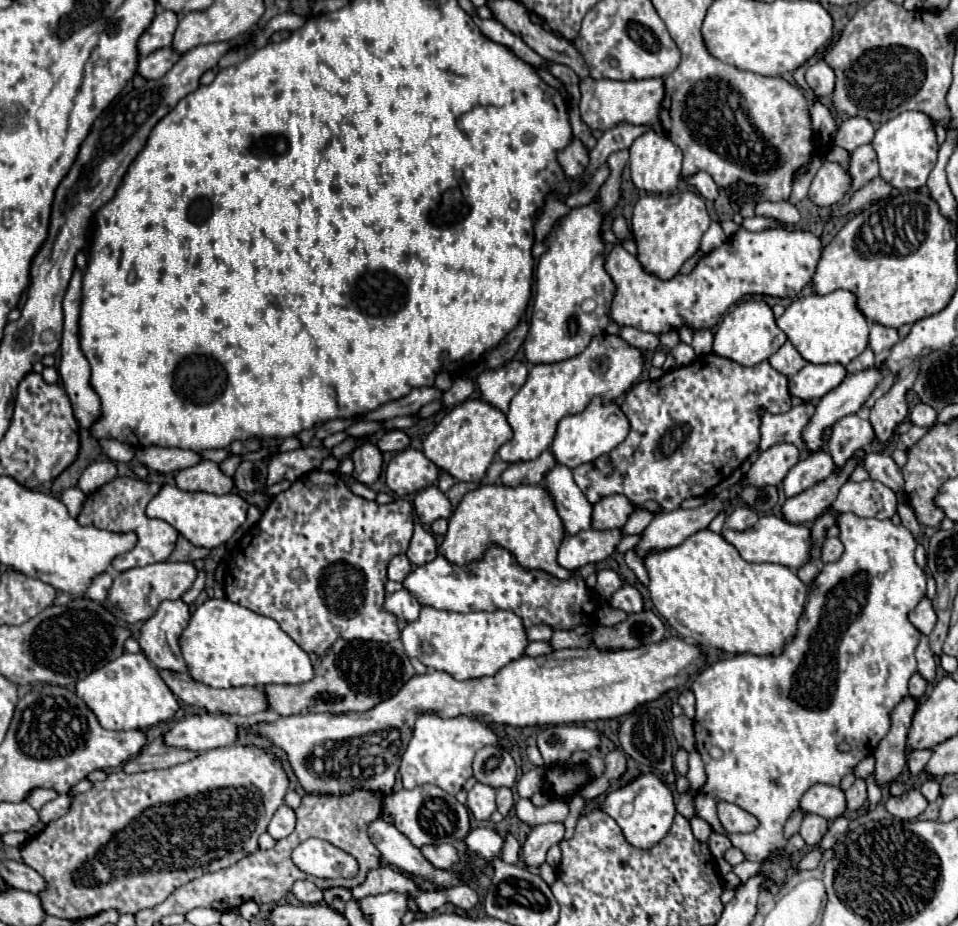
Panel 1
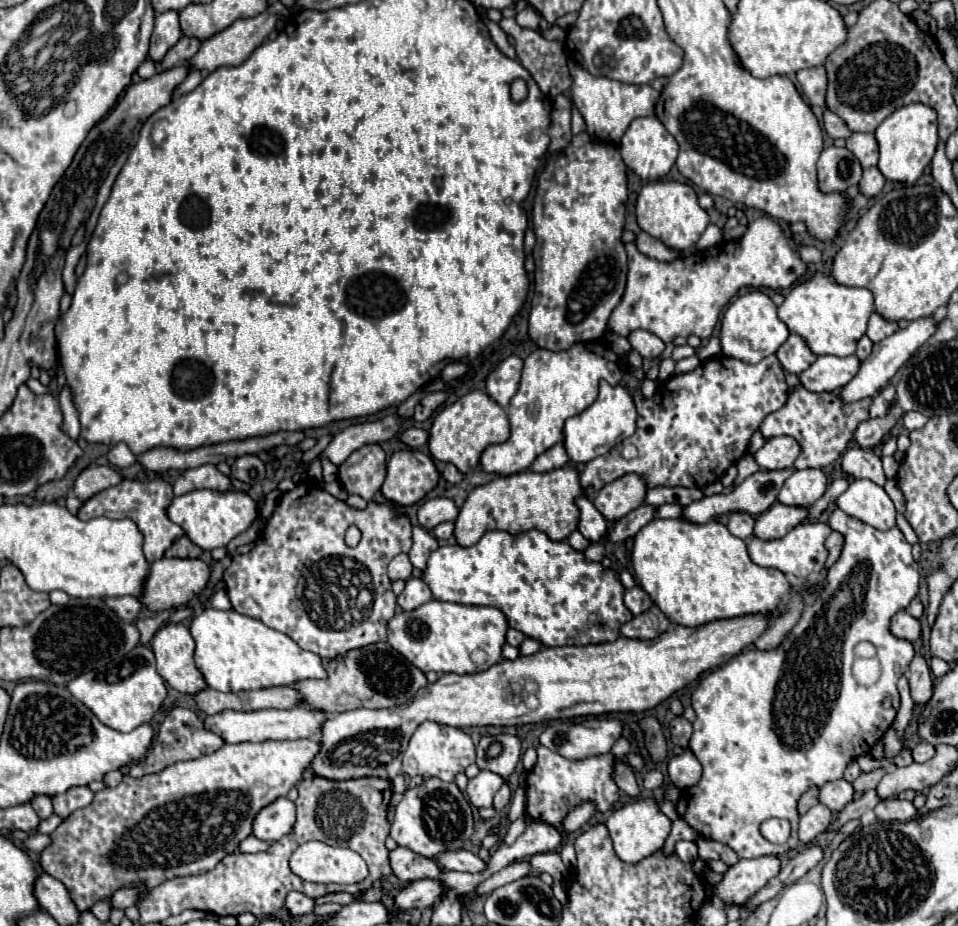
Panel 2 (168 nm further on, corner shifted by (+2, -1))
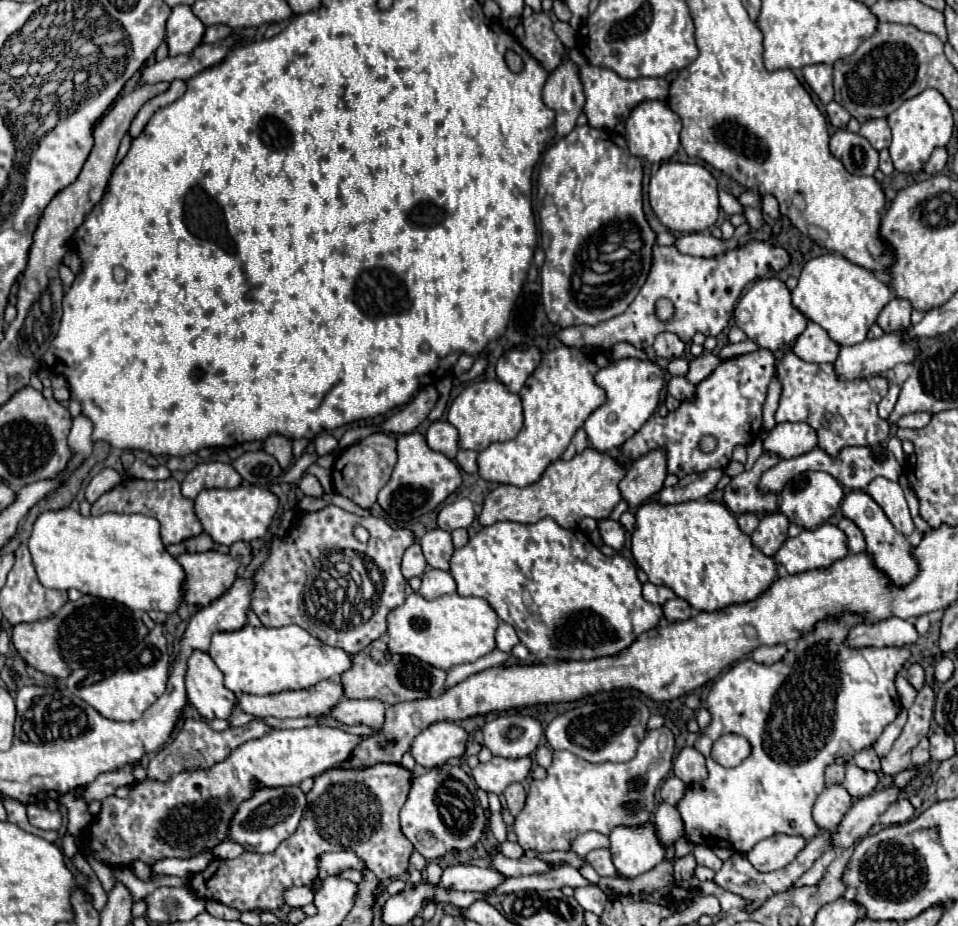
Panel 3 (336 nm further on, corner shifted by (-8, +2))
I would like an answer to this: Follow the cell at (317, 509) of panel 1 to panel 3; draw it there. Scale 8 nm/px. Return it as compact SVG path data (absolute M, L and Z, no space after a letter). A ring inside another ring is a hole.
M328 505L320 511L304 511L298 515L296 523L288 529L286 537L282 539L274 539L270 541L270 547L268 547L268 555L266 555L266 561L256 569L254 577L252 577L252 583L254 583L254 589L252 589L252 601L250 601L250 609L258 615L258 619L262 621L264 627L284 627L284 625L298 625L302 627L304 631L308 631L312 637L316 637L318 641L326 643L326 645L332 645L332 647L340 647L342 651L354 655L358 651L362 651L364 647L368 647L372 641L380 639L382 635L386 635L386 617L390 611L394 611L394 607L400 607L406 599L406 579L402 577L400 573L400 561L402 561L402 555L404 551L414 543L414 533L410 529L394 529L390 527L382 517L358 517L358 515L352 515L336 505ZM356 525L362 525L368 529L370 533L370 539L368 543L360 543L356 537L354 537L354 527Z

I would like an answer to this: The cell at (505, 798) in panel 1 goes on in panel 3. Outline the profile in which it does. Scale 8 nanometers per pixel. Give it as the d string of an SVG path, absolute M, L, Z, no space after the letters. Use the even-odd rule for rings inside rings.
M512 783L506 791L504 791L504 797L506 797L506 803L508 803L508 809L510 813L516 817L522 807L524 807L524 801L526 801L526 791L520 783Z

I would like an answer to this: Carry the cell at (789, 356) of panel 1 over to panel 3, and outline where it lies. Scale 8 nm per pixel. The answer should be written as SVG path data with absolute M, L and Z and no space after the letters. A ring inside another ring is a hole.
M810 321L806 331L796 339L792 351L808 363L834 363L840 347L828 337L828 333L820 325Z

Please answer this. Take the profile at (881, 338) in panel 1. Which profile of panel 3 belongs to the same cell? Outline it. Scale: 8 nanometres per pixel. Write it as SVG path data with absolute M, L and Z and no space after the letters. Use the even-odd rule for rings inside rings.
M892 299L882 313L878 315L878 325L884 329L884 333L900 333L910 327L910 313L912 307L906 299Z

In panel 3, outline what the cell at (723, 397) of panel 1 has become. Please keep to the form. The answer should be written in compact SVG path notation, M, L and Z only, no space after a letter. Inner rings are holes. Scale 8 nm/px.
M758 349L748 355L732 357L722 361L704 381L696 385L694 401L682 401L676 411L666 417L654 413L646 425L622 445L618 461L626 465L642 455L664 449L668 461L668 473L676 477L686 477L690 473L702 473L708 469L724 469L732 461L732 451L736 445L750 445L762 429L762 407L768 395L768 385L778 375L778 361L772 351ZM712 435L718 445L714 451L706 453L700 441Z

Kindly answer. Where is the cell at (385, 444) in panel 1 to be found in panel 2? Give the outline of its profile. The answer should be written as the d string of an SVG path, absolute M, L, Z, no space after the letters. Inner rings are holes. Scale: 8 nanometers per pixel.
M408 428L408 430L404 430L402 434L400 434L400 438L402 438L402 442L404 444L408 444L410 448L420 448L420 446L424 446L426 442L428 442L428 432L426 430L422 430L422 428Z

